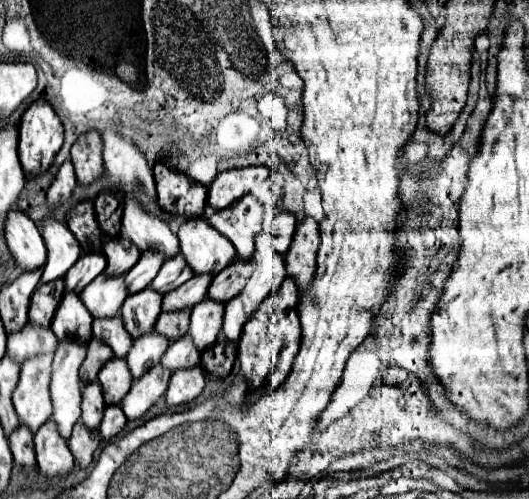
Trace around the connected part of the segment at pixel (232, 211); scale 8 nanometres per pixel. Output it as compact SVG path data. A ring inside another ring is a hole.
M245 195L233 207L209 217L209 225L233 243L237 259L249 261L255 251L255 237L261 233L263 213L265 209L251 195Z

